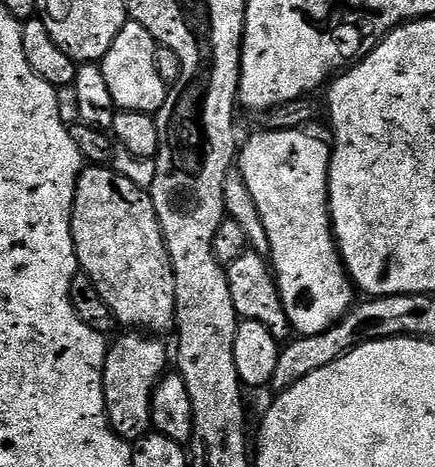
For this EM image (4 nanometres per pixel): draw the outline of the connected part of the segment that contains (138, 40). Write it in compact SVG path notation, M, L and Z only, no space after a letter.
M128 20L121 32L117 32L117 40L113 40L101 65L105 80L109 83L109 93L120 111L132 110L155 116L163 107L165 87L157 72L156 49L155 37L137 21Z

